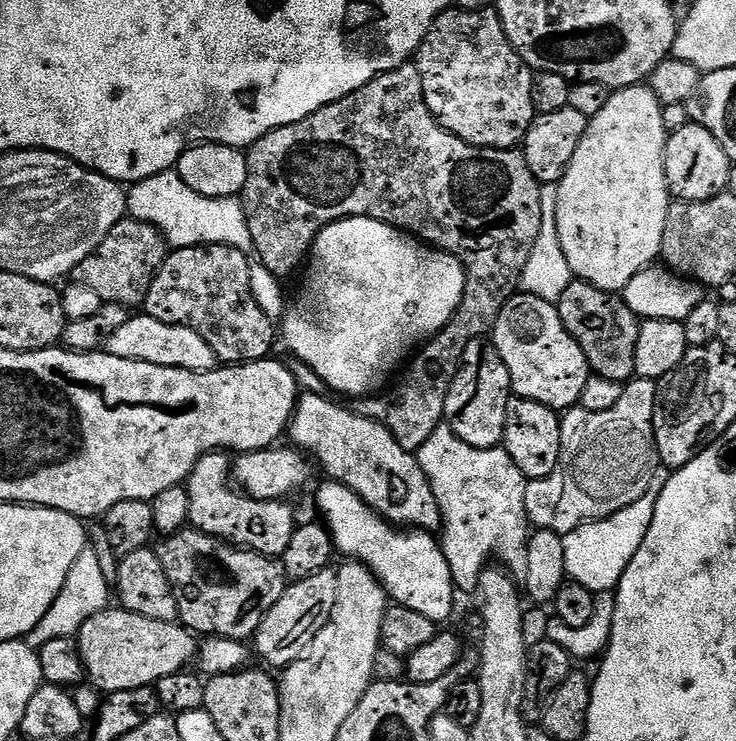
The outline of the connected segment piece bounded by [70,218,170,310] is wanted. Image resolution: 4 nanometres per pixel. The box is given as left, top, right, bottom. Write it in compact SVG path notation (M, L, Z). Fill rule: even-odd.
M133 218L119 220L110 230L110 234L100 244L94 254L90 254L71 273L71 279L82 286L90 286L90 290L98 293L105 304L123 304L132 310L134 306L143 305L146 294L150 290L150 282L162 266L170 251L163 234L146 221Z

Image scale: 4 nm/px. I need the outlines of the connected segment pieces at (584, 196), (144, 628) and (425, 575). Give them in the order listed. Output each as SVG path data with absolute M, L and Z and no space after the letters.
M647 86L613 91L606 106L590 117L574 159L559 184L555 185L558 238L562 238L562 254L566 254L566 262L570 262L575 279L590 282L598 286L598 290L620 294L634 274L657 263L670 203L664 169L664 151L669 135L662 122L662 106Z
M122 606L103 608L94 618L86 618L79 632L74 637L75 644L84 667L87 683L101 694L117 692L118 690L138 690L154 686L166 674L178 674L189 667L188 664L197 659L198 636L179 622L146 618L142 614L134 614Z
M327 482L316 492L319 519L326 525L337 553L364 564L380 579L389 601L406 606L430 618L436 625L452 616L458 589L452 583L450 566L444 557L441 541L431 532L405 530L379 516L354 490L344 484Z

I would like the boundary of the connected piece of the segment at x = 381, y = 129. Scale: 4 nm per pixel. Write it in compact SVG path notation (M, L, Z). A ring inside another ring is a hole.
M409 62L390 70L386 74L374 77L370 82L366 82L366 86L346 94L346 98L322 106L314 114L302 118L302 122L294 122L290 126L282 126L275 128L272 132L267 132L262 139L257 140L247 149L246 155L248 157L248 177L242 193L242 203L246 222L250 226L250 238L254 238L254 246L258 250L266 270L273 272L277 278L285 278L284 276L290 275L300 263L301 267L309 259L312 243L316 240L316 235L325 226L336 224L340 220L350 220L354 216L365 216L371 220L388 224L391 228L399 228L400 231L407 232L408 235L416 237L417 240L423 240L425 244L458 258L458 262L464 268L464 293L458 310L450 318L450 322L446 322L446 326L441 332L427 341L411 357L411 360L413 359L412 365L410 365L410 360L407 367L403 369L403 372L405 372L404 377L400 380L400 385L397 388L389 387L383 394L369 394L357 399L354 404L354 410L359 416L365 416L382 426L386 426L386 430L390 430L390 434L394 434L396 441L407 452L413 454L419 452L420 447L430 438L430 434L434 434L434 430L441 427L444 420L446 394L450 394L450 386L458 374L460 363L466 354L466 346L470 346L470 342L487 337L491 333L492 328L498 322L498 314L502 314L502 306L506 306L506 302L511 296L517 295L522 270L526 270L526 262L530 259L530 250L534 250L534 242L538 242L538 230L542 230L542 198L540 197L542 185L536 181L534 174L530 174L530 166L526 166L523 151L506 148L479 148L473 144L467 144L465 140L454 134L450 134L450 130L443 128L430 114L430 110L424 101L422 74L417 70L415 63Z

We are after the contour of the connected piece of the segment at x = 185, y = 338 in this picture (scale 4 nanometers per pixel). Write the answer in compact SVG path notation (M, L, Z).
M143 314L133 315L126 322L126 326L121 326L111 335L106 350L114 358L150 362L158 366L181 368L191 372L211 372L218 364L214 350L206 346L206 338L202 338L202 334L194 334L194 330L186 326L158 322Z

